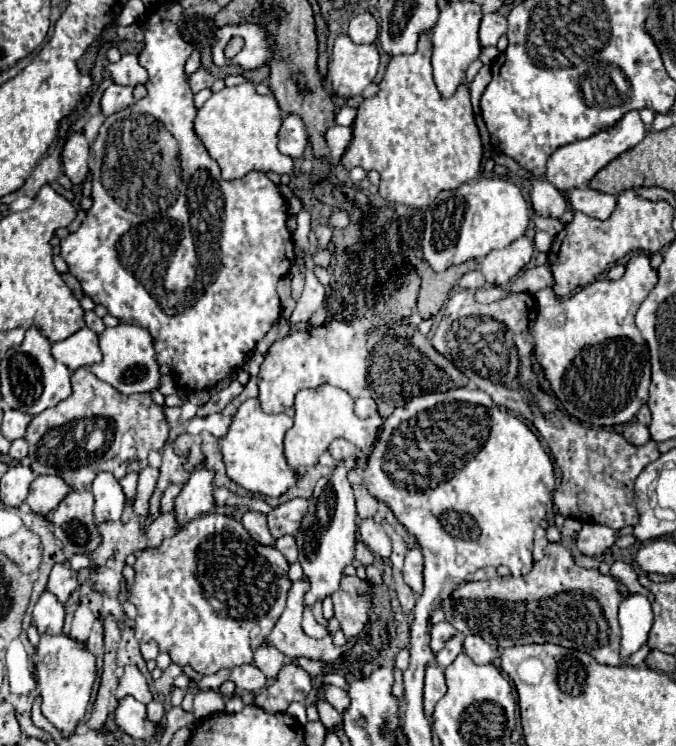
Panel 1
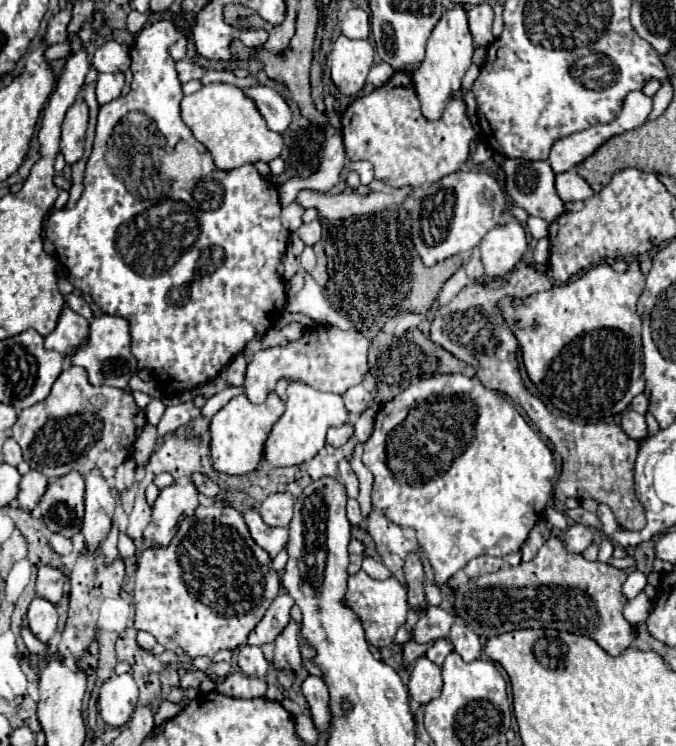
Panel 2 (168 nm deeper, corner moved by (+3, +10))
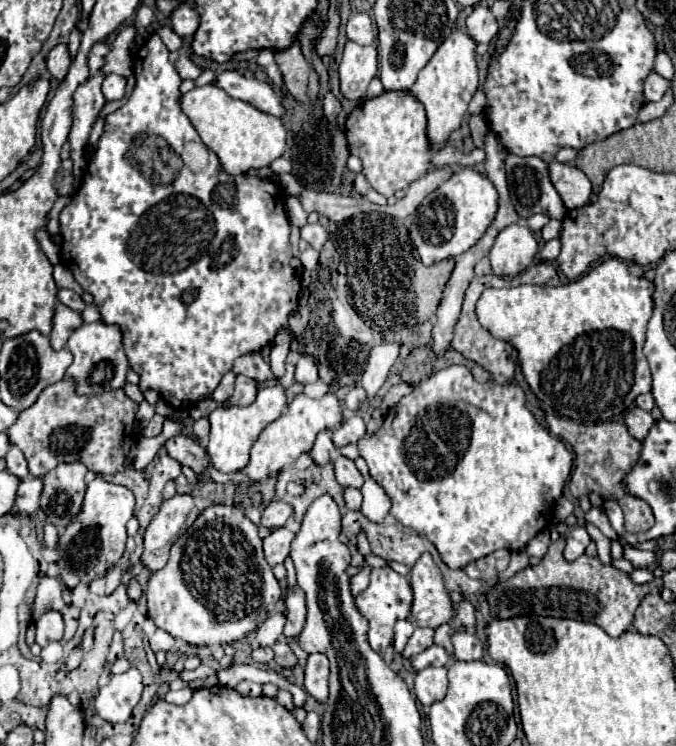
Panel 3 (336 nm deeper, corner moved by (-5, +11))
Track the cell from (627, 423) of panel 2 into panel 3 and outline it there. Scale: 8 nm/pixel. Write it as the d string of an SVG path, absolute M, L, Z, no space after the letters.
M631 407L629 413L627 413L627 417L625 417L625 425L627 425L631 437L635 437L639 441L645 439L645 435L653 427L653 423L655 421L653 421L651 413L645 411L645 409L641 409L641 407Z

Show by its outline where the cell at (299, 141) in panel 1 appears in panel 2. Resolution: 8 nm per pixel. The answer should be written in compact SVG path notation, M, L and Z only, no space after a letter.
M257 86L257 88L243 88L245 94L249 98L255 100L259 112L263 114L267 128L277 132L277 134L285 134L289 124L291 124L291 108L287 106L287 102L281 98L279 92L267 88L267 86Z

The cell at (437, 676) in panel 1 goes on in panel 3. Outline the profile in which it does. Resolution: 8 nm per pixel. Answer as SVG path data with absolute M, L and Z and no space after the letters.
M425 667L415 677L415 695L421 705L433 705L447 693L447 669L445 667Z

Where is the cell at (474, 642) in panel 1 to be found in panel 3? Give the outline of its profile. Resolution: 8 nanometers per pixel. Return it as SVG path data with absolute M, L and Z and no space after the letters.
M471 631L455 633L451 639L453 639L453 647L455 647L455 659L477 661L483 657L483 643L475 633L471 633Z

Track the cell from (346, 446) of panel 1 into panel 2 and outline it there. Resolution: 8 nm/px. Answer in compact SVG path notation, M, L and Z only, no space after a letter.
M343 424L343 426L335 426L327 432L327 444L333 448L343 446L349 438L353 436L353 426L351 424Z

